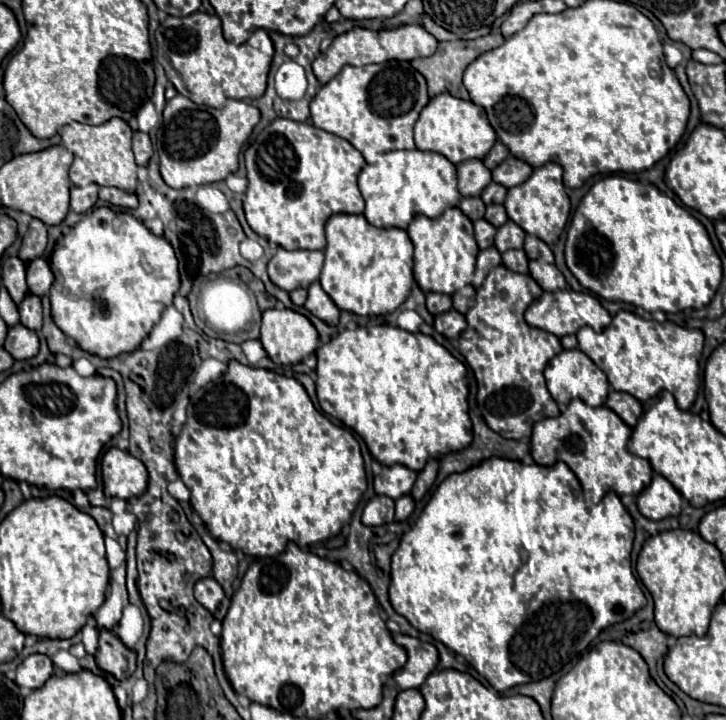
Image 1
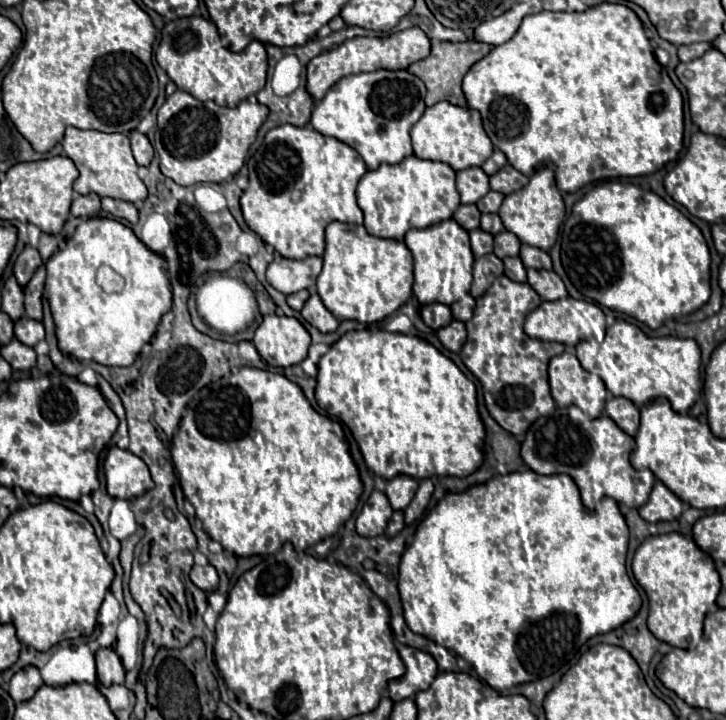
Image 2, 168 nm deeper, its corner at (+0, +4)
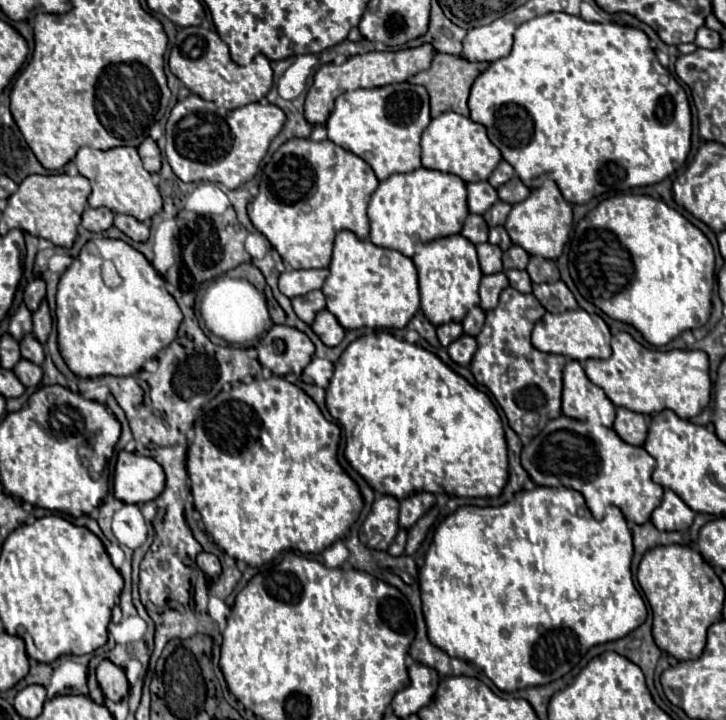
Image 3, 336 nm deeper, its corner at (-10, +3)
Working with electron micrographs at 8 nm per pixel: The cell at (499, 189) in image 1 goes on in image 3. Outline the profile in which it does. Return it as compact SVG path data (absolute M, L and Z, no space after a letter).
M496 201L496 203L484 213L484 219L486 219L486 223L488 223L490 227L494 227L494 225L504 225L504 221L506 221L510 209L512 209L510 203Z

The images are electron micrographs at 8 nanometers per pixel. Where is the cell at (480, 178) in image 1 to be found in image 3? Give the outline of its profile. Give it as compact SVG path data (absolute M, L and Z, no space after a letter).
M488 181L468 183L468 209L470 209L470 213L482 215L486 209L490 209L490 205L494 205L494 201L498 201L498 193Z

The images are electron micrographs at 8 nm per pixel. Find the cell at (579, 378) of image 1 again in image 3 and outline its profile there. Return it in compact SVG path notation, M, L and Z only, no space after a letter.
M568 359L564 365L564 391L562 391L562 413L582 421L596 421L610 427L614 423L616 407L606 397L604 389L594 385L580 361Z

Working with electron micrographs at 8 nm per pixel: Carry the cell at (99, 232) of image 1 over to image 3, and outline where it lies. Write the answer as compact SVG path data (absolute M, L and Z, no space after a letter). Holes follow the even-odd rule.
M92 237L82 249L80 255L72 261L72 265L62 273L58 283L56 295L56 325L58 325L58 343L60 353L66 365L78 377L100 377L100 375L134 375L142 369L144 361L156 357L158 351L170 341L174 341L178 325L182 321L182 311L174 297L166 291L166 279L154 269L154 265L132 245L122 239L108 239L108 237ZM110 259L120 277L122 287L108 289L100 275L102 261Z

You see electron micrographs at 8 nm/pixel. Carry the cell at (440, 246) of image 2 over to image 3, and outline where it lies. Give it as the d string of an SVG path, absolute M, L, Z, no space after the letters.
M448 235L428 243L418 245L416 255L412 257L418 269L422 311L434 323L442 325L446 321L462 321L462 317L478 305L478 287L482 279L482 269L478 265L476 245L462 235Z

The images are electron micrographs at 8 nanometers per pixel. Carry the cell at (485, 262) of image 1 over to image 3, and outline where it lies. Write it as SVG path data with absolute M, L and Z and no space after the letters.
M504 271L492 273L492 275L484 275L482 283L480 283L480 305L482 305L482 309L486 309L486 311L494 309L494 305L498 305L500 291L506 285L508 285L508 277L506 277Z

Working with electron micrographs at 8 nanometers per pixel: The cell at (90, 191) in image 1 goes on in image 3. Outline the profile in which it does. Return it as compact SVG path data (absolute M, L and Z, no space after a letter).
M88 207L82 213L82 227L94 233L106 231L114 221L114 213L108 207Z

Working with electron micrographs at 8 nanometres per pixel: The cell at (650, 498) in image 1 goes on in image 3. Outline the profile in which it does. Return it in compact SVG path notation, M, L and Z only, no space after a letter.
M670 489L664 491L660 507L656 507L652 513L652 523L662 531L684 531L692 525L692 519L694 511Z

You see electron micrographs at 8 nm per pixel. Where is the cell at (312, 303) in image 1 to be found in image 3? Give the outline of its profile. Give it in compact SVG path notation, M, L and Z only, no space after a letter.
M322 309L322 311L316 313L312 329L324 341L324 345L328 345L328 347L334 347L344 339L342 325L338 323L338 319L328 309Z

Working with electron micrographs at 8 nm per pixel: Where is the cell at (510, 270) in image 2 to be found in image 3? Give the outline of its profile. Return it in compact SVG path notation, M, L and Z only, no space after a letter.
M508 269L506 275L508 275L508 281L510 281L510 287L518 289L520 293L530 293L532 291L532 281L530 281L530 275L526 271Z

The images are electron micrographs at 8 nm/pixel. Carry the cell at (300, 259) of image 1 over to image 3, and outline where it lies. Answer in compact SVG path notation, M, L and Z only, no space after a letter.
M286 269L278 279L278 287L286 297L292 299L320 289L328 273L328 269Z

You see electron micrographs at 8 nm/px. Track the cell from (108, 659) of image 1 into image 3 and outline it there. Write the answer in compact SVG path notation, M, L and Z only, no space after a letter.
M102 659L102 663L96 669L96 675L98 675L98 683L104 691L104 697L108 697L112 701L120 701L128 695L130 685L128 685L126 673L122 667L114 665L110 659Z

